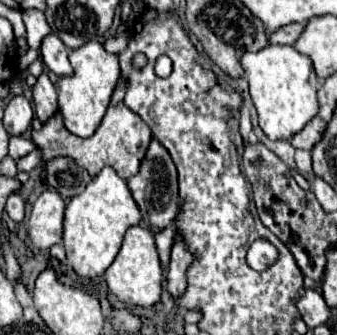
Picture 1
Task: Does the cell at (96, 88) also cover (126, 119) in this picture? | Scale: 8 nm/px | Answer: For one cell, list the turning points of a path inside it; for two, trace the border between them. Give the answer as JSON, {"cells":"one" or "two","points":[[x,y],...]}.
{"cells":"two","points":[[89,138],[95,134],[99,125],[101,125],[101,121],[109,108],[113,93],[119,86],[120,80],[122,80]]}

